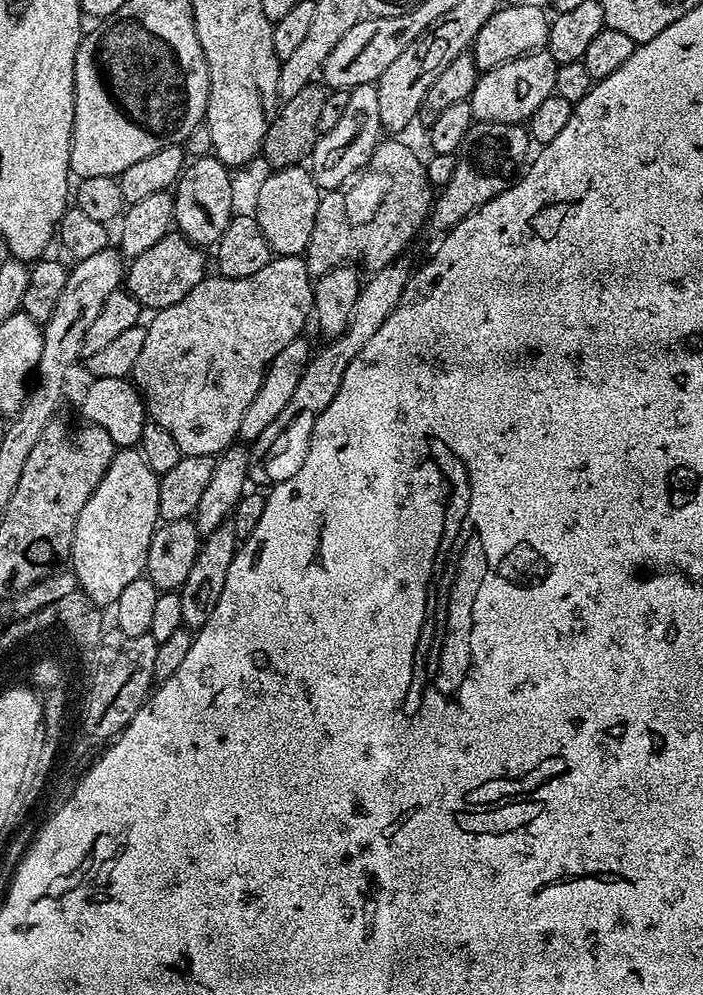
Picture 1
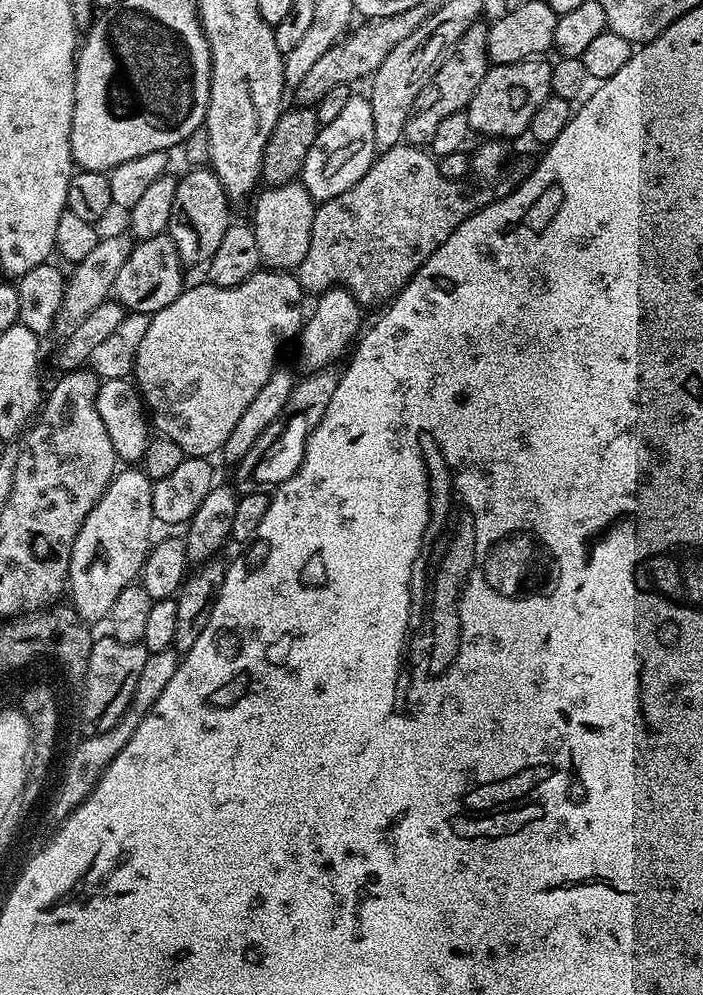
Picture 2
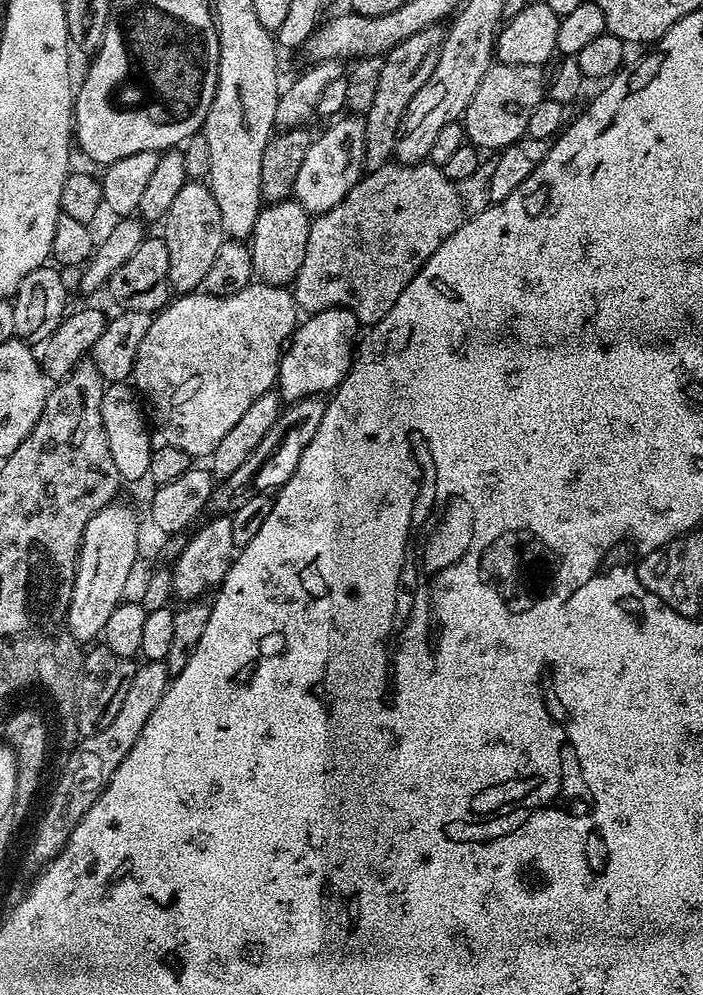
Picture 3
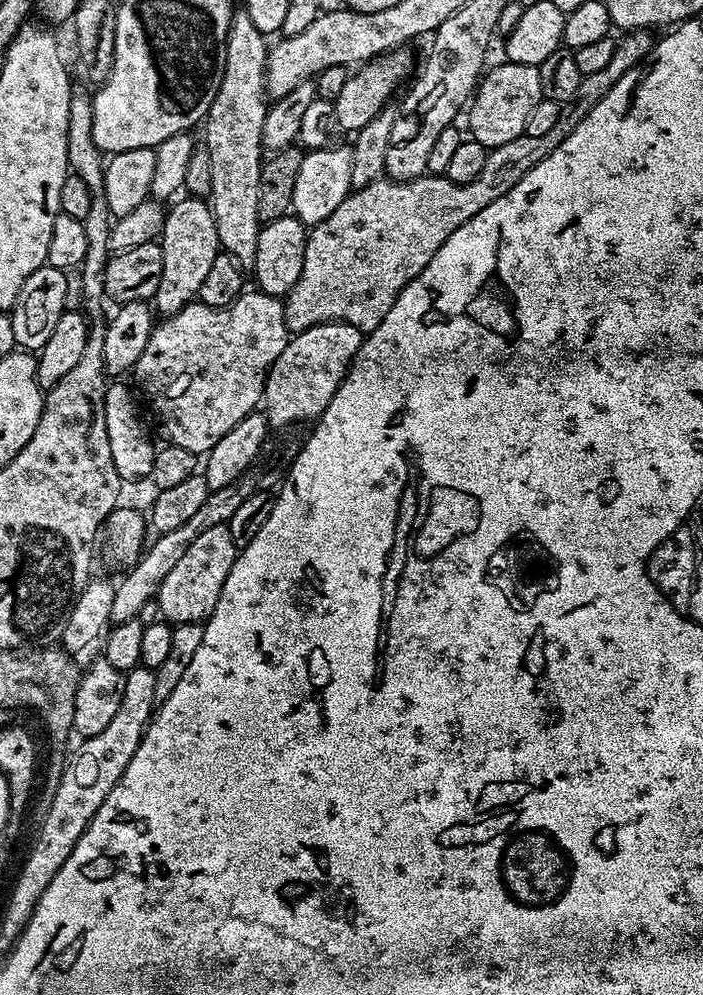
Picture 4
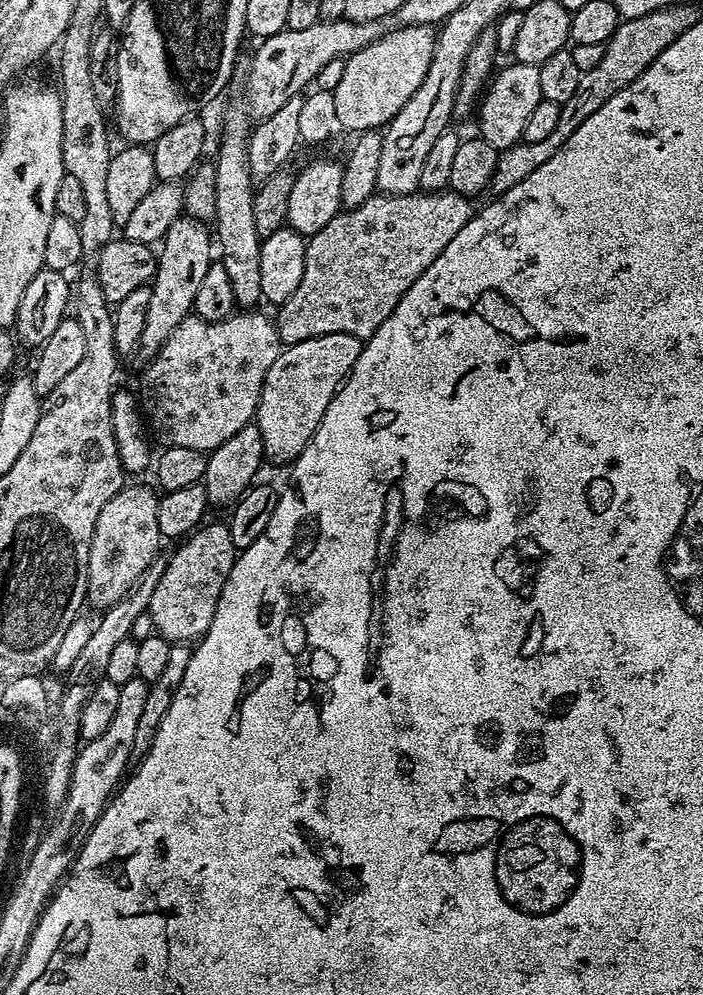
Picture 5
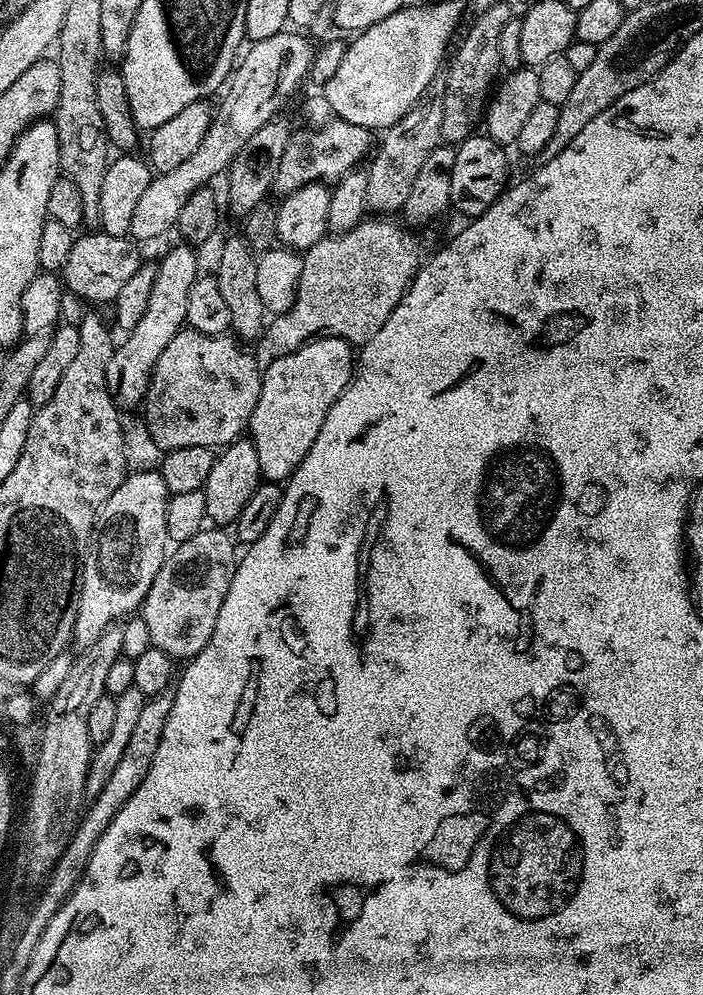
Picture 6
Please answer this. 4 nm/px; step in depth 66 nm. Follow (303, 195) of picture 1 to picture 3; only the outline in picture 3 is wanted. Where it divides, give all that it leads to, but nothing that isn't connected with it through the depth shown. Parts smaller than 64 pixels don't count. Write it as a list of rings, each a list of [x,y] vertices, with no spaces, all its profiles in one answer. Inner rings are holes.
[[[295,198],[281,204],[264,204],[250,237],[255,279],[266,284],[291,285],[298,270],[302,270],[302,258],[306,258],[306,238],[310,238],[310,213]]]

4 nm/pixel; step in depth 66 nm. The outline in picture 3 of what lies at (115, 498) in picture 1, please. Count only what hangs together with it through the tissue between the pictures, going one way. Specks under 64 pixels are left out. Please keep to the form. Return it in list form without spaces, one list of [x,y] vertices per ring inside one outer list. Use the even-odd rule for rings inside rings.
[[[121,502],[107,504],[90,522],[80,543],[80,561],[74,578],[74,594],[70,598],[66,621],[73,639],[86,642],[101,635],[110,614],[125,599],[128,579],[136,564],[136,551],[140,548],[140,524],[136,512]]]

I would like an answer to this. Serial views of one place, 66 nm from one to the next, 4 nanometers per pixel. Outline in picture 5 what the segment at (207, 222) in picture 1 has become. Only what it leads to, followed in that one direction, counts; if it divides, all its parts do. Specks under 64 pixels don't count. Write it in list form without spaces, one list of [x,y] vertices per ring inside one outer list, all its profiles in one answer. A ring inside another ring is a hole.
[[[181,215],[180,219],[175,220],[174,223],[170,226],[170,230],[164,236],[162,243],[158,248],[158,259],[156,261],[156,274],[152,277],[152,282],[150,285],[150,306],[146,306],[146,326],[142,330],[142,338],[140,339],[140,346],[138,349],[139,355],[144,355],[144,358],[151,358],[155,356],[158,349],[166,342],[166,338],[170,338],[170,334],[174,330],[178,330],[178,326],[183,322],[185,318],[190,315],[193,315],[192,311],[192,303],[194,302],[194,298],[198,294],[198,290],[202,286],[202,278],[206,275],[206,270],[214,263],[214,240],[210,235],[210,228],[207,223],[200,223],[198,220],[193,220],[191,217],[187,215]]]

